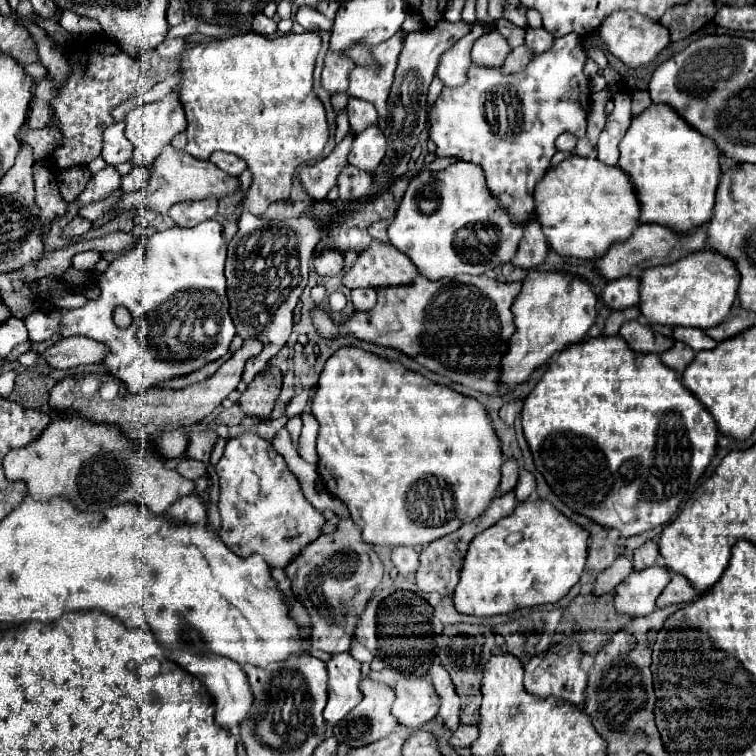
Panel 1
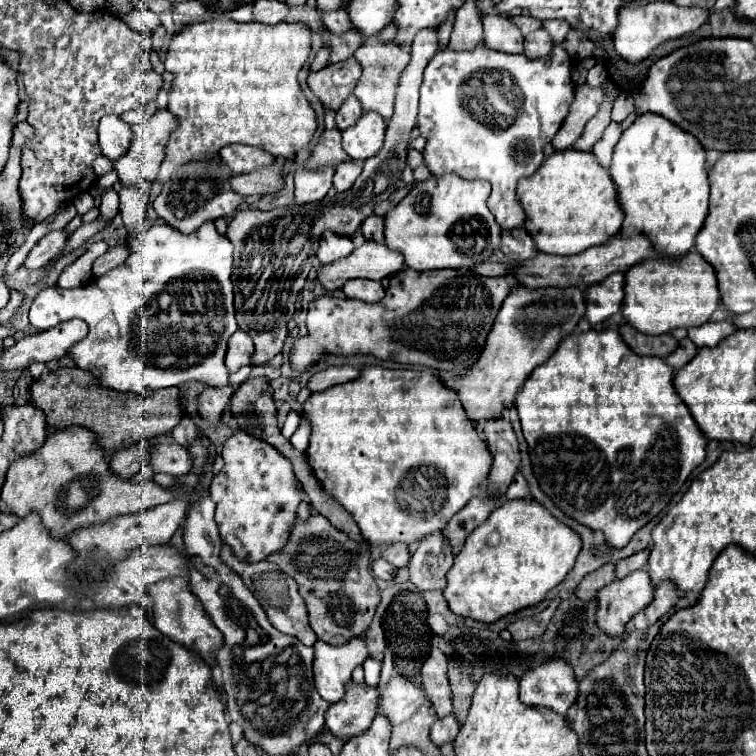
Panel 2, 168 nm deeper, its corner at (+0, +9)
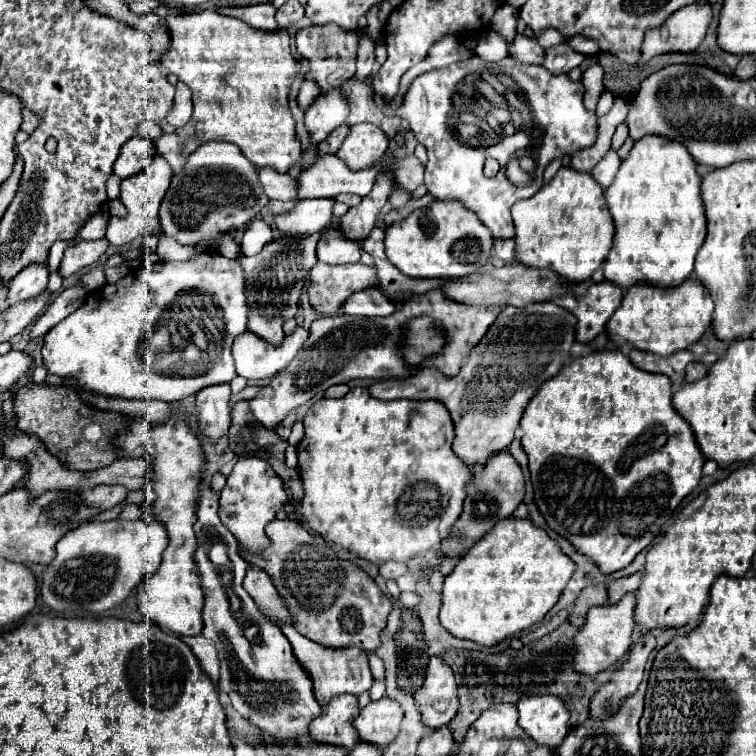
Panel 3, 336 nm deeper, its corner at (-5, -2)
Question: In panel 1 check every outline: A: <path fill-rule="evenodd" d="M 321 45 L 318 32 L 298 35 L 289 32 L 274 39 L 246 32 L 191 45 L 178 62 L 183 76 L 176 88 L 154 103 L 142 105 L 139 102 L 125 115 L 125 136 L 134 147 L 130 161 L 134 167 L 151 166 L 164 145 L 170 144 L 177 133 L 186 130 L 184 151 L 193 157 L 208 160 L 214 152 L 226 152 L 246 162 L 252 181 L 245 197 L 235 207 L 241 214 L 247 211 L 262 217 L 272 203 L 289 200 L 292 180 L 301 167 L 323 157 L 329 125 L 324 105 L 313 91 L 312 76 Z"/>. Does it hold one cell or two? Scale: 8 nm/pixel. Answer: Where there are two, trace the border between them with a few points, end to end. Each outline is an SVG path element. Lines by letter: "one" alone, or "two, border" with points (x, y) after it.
A: two, border (175, 88), (179, 93), (179, 101), (185, 116), (186, 129)

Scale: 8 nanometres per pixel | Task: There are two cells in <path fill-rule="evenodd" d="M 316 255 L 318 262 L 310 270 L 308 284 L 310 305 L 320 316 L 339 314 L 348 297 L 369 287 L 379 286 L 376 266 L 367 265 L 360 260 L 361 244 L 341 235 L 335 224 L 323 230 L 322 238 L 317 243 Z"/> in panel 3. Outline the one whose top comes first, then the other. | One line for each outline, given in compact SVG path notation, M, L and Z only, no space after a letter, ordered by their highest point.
M334 224L323 230L322 238L317 243L316 255L318 262L328 265L353 264L361 262L361 244L341 235Z
M317 262L310 270L308 280L310 305L320 316L335 316L340 313L348 297L369 287L379 286L377 273L376 266L367 265L365 262L340 265Z

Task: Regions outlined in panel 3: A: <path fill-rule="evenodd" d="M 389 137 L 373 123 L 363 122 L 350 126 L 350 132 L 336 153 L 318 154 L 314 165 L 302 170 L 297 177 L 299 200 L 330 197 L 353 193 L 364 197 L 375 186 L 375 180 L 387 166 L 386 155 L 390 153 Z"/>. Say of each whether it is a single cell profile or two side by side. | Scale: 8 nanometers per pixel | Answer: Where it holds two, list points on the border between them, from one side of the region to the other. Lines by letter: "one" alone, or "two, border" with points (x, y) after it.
A: two, border (336, 153), (353, 170), (374, 166), (383, 157), (385, 158)

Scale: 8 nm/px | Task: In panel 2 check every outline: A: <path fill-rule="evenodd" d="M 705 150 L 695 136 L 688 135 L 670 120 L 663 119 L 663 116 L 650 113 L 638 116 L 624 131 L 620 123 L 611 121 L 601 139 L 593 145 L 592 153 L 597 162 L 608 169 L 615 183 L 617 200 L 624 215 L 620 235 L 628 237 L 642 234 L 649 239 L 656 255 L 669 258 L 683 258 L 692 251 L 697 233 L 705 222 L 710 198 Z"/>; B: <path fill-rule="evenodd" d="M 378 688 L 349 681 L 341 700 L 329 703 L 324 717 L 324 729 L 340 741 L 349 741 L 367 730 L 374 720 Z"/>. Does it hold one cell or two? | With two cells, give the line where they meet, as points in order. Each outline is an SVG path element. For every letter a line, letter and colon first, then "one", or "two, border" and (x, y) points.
A: two, border (622, 131), (612, 151), (608, 168)
B: one

